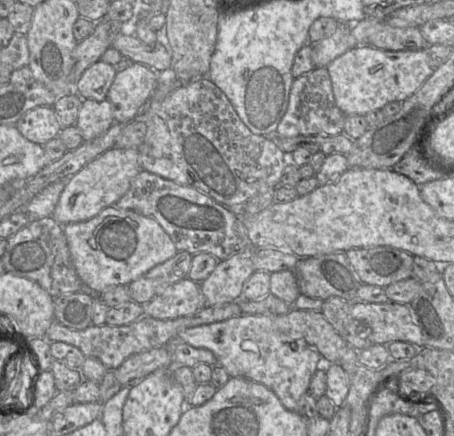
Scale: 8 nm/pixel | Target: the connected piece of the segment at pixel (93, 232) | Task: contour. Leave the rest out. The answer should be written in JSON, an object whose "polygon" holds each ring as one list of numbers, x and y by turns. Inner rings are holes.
{"polygon":[[115,204,104,208,98,215,87,221,65,224,63,230,77,275,95,294,117,285,129,285,178,252,169,235,156,220,133,210,118,208]]}

